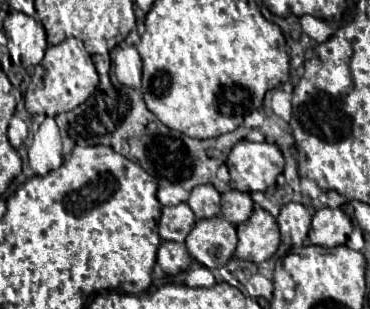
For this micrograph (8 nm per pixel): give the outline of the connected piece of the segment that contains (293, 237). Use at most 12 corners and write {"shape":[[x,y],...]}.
{"shape":[[303,204],[281,206],[277,224],[289,248],[301,248],[311,226]]}

